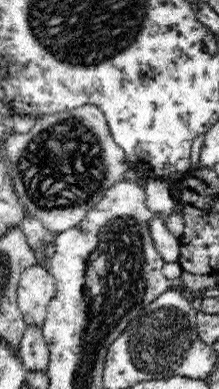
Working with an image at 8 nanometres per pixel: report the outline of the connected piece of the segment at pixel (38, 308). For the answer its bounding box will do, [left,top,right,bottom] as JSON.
[17,263,57,324]

